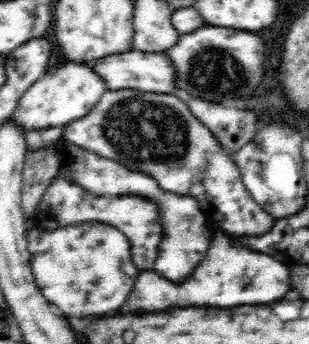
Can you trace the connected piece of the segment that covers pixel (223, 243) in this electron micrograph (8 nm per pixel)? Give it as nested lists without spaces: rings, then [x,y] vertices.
[[[218,229],[210,243],[210,251],[184,283],[172,283],[164,277],[158,277],[154,271],[142,271],[132,293],[128,295],[128,301],[124,307],[120,307],[120,313],[142,313],[142,309],[144,313],[156,313],[174,307],[234,307],[272,303],[282,299],[288,289],[290,277],[286,265],[264,253],[244,249],[235,237]]]

